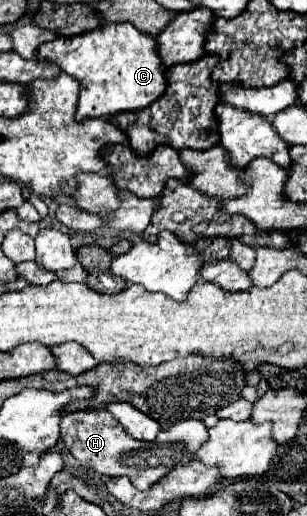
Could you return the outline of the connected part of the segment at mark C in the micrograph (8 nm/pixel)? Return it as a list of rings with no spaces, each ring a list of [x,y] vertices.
[[[107,23],[103,27],[97,27],[87,33],[79,33],[75,37],[57,37],[55,41],[43,43],[37,53],[39,59],[53,61],[71,77],[77,77],[81,81],[81,93],[79,93],[79,105],[77,105],[77,119],[85,117],[107,117],[121,111],[139,111],[153,101],[157,101],[163,95],[165,83],[165,65],[159,57],[157,41],[155,37],[143,35],[139,29],[135,29],[131,23]]]

